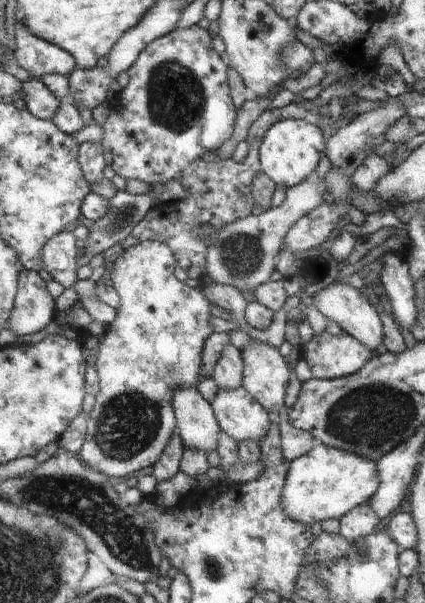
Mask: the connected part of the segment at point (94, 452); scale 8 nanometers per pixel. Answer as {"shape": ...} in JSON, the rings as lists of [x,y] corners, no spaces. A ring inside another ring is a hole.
{"shape":[[[141,242],[125,250],[111,270],[111,282],[121,298],[121,308],[107,336],[102,337],[97,360],[91,365],[99,375],[99,392],[89,412],[87,434],[77,456],[86,466],[103,472],[108,478],[123,478],[143,468],[154,467],[169,446],[177,428],[173,412],[173,392],[181,386],[197,388],[201,375],[201,354],[207,338],[213,334],[209,320],[211,302],[199,289],[179,281],[173,273],[177,261],[162,242]]]}

